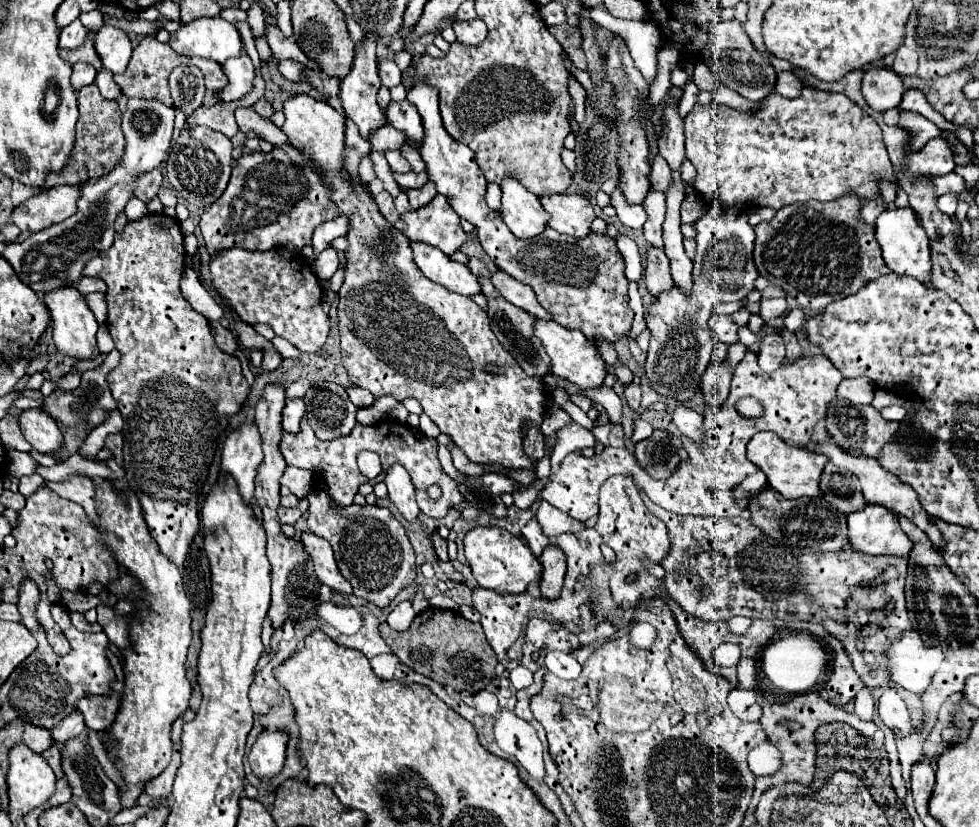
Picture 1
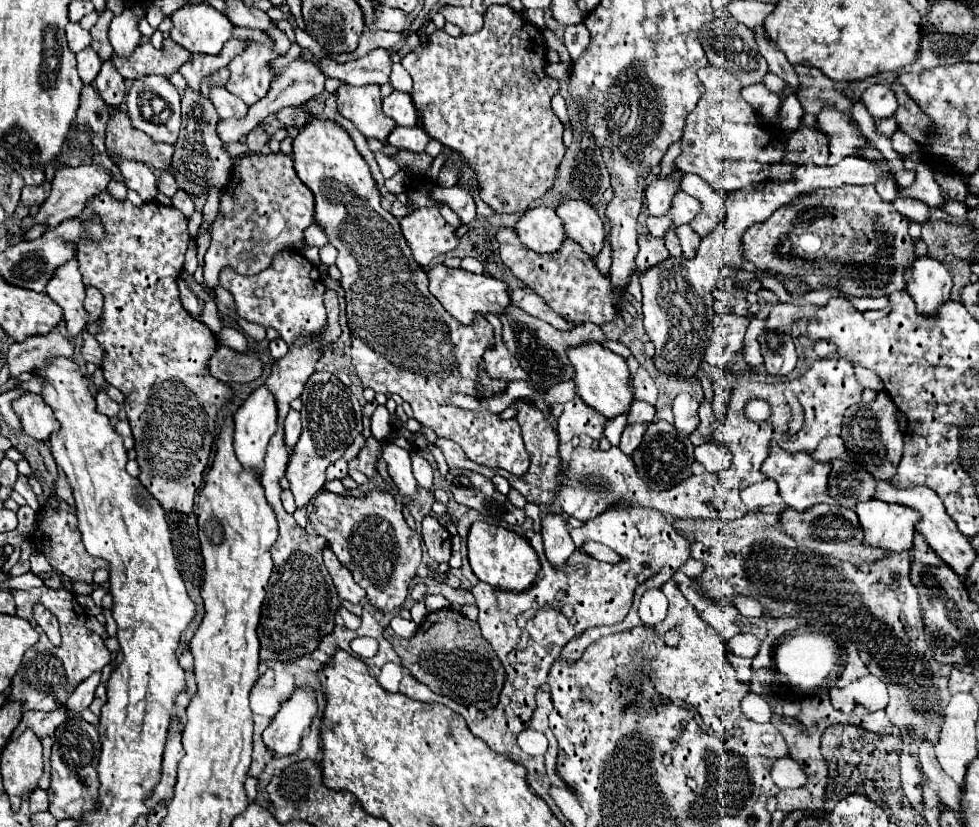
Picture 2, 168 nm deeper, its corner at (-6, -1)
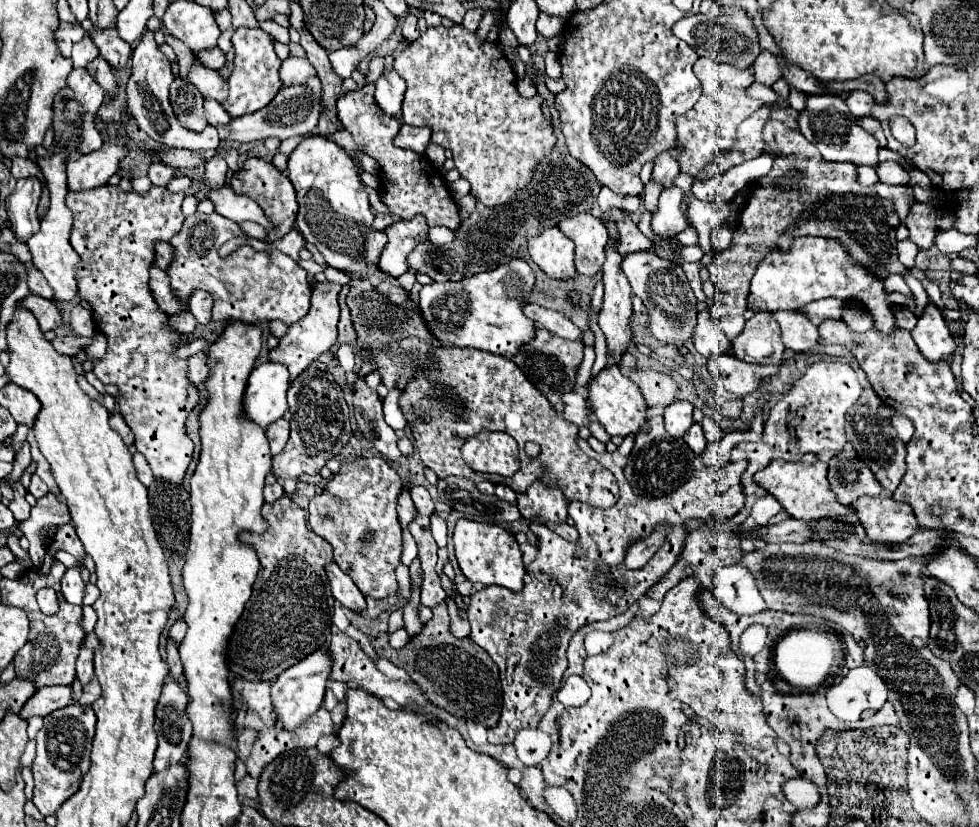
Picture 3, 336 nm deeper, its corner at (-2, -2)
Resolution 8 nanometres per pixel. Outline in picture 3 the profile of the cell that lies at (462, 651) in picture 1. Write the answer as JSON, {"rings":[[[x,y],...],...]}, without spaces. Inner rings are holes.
{"rings":[[[443,602],[433,608],[433,618],[403,648],[399,650],[391,648],[387,632],[381,632],[371,644],[377,656],[387,658],[395,666],[403,668],[435,706],[441,706],[459,718],[469,718],[473,722],[491,728],[497,724],[501,714],[499,668],[481,646],[477,646],[471,638],[453,636],[449,626],[451,626],[451,618]],[[443,646],[455,646],[455,648],[443,648]]]}

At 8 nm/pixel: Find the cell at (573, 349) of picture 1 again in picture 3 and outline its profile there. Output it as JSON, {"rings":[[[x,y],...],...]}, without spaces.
{"rings":[[[617,364],[603,368],[597,376],[593,376],[587,384],[587,402],[595,414],[595,418],[601,422],[601,426],[607,430],[607,434],[611,436],[629,436],[629,434],[637,434],[639,430],[647,430],[647,420],[645,420],[645,412],[647,412],[647,404],[645,398],[639,390],[639,386],[625,378],[619,370]]]}

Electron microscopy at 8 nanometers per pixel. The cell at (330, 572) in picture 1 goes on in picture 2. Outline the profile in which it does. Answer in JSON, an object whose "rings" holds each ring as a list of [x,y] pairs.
{"rings":[[[323,549],[323,561],[325,561],[325,567],[329,569],[329,575],[337,587],[337,593],[341,599],[357,605],[361,603],[361,599],[365,599],[365,593],[363,589],[353,581],[353,577],[349,575],[349,571],[339,563],[339,559],[335,557],[335,553],[331,553],[331,549]]]}

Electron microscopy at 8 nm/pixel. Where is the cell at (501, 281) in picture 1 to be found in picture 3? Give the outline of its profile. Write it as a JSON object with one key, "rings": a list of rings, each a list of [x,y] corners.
{"rings":[[[525,304],[523,306],[523,314],[527,318],[531,318],[539,328],[545,328],[561,338],[573,340],[573,338],[581,338],[581,330],[563,314],[555,312],[555,310],[547,310],[539,304]]]}

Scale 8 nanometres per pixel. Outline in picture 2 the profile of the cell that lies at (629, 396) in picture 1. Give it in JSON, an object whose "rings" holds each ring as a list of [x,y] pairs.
{"rings":[[[629,425],[629,427],[623,431],[619,449],[621,449],[625,455],[631,455],[631,453],[639,447],[645,429],[647,429],[647,425]]]}

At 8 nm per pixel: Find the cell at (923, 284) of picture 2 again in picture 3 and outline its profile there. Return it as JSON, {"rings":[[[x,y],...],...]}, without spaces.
{"rings":[[[929,302],[921,314],[917,316],[917,326],[913,328],[913,340],[919,346],[921,354],[925,354],[927,360],[943,360],[951,358],[955,352],[955,342],[951,338],[951,332],[939,312],[939,308]]]}

